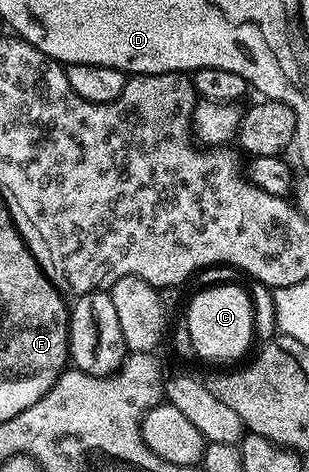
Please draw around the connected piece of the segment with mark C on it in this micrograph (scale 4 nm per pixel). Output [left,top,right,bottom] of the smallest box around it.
[183,286,255,362]

